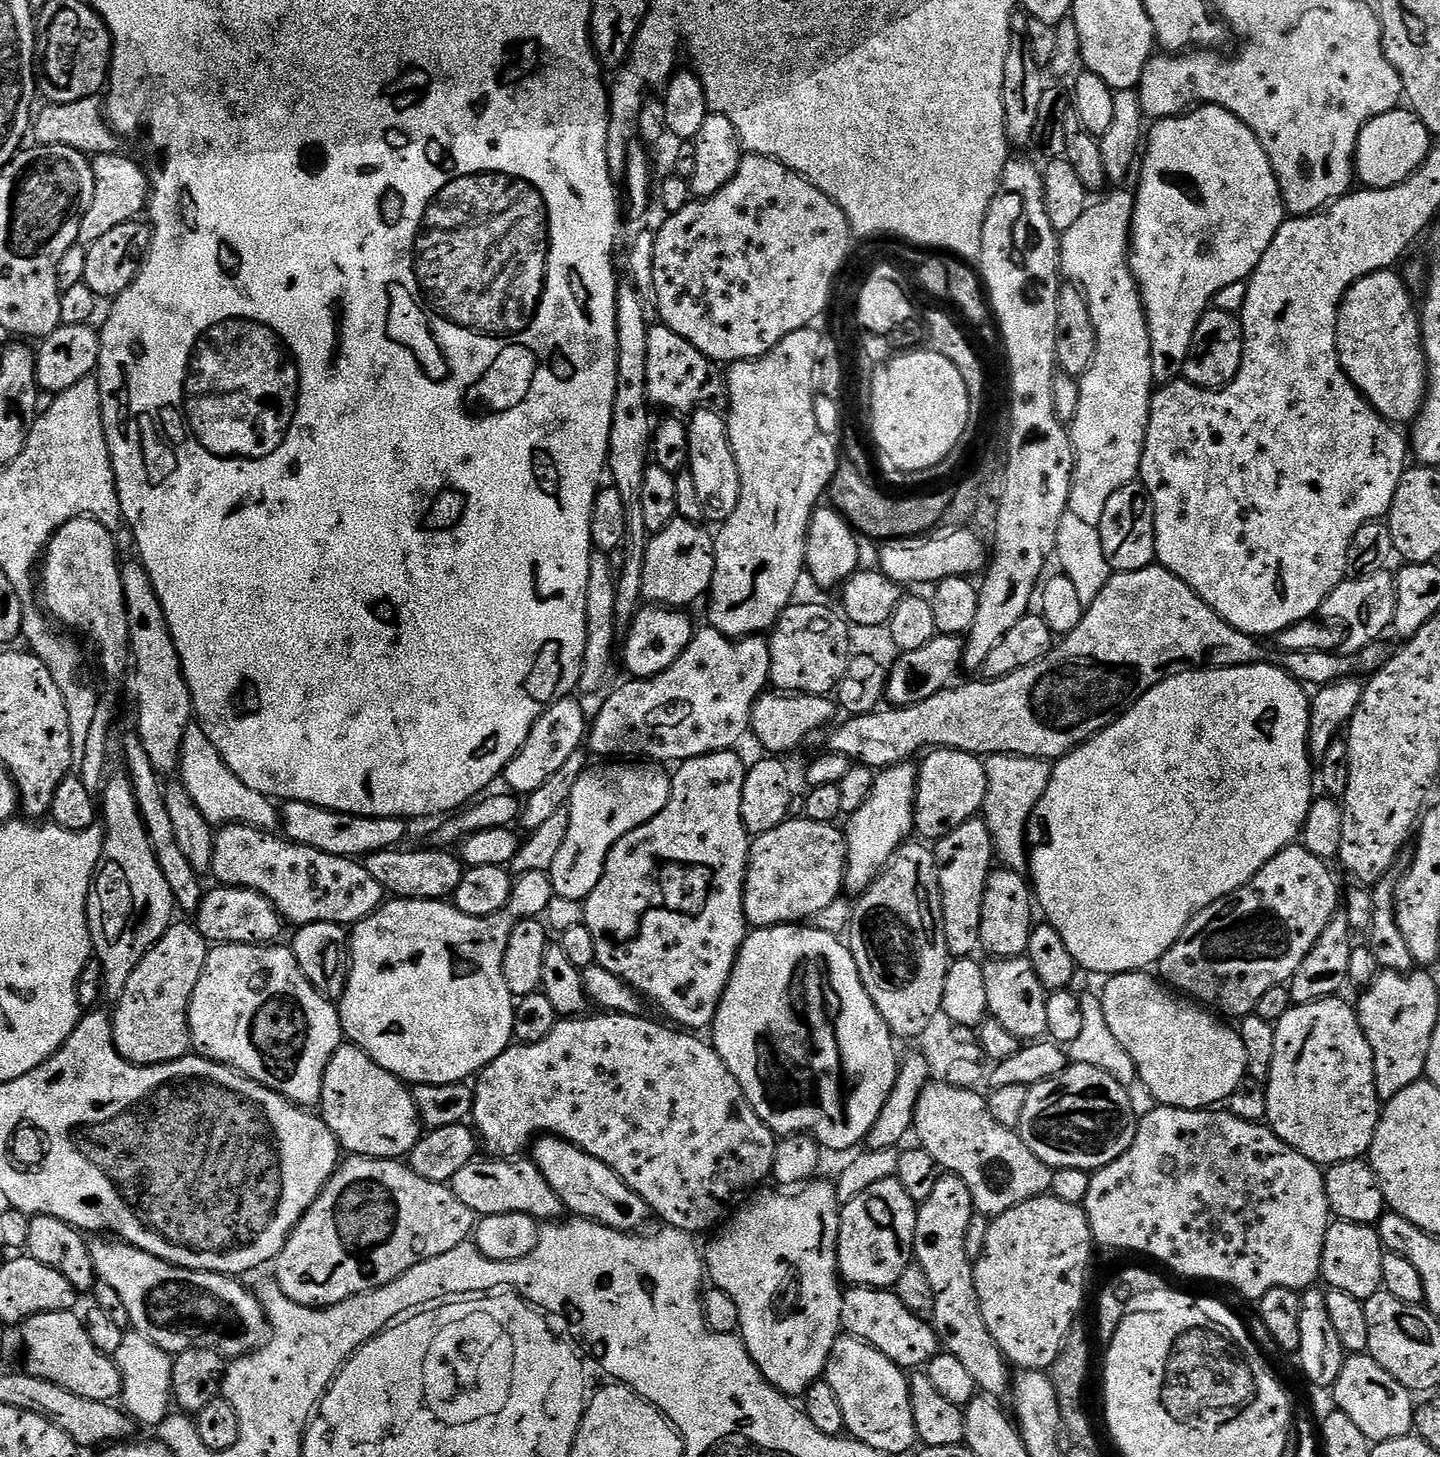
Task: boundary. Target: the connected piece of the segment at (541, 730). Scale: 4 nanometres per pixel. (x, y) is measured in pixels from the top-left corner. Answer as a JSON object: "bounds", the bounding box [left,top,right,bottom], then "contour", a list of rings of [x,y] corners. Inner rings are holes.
{"bounds":[502,695,590,794],"contour":[[[575,695],[563,696],[545,710],[538,722],[534,722],[522,750],[504,767],[502,773],[503,783],[508,783],[513,788],[509,788],[513,793],[529,794],[538,790],[565,765],[570,754],[582,748],[590,728],[590,720],[589,717],[584,717],[584,708],[576,699]]]}

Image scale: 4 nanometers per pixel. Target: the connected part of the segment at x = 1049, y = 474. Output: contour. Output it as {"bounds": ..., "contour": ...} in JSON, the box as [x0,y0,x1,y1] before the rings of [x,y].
{"bounds":[963,158,1076,670],"contour":[[[1010,158],[1006,162],[1000,188],[986,214],[978,272],[986,285],[990,308],[994,313],[998,332],[1004,335],[1004,348],[1008,351],[1008,368],[1012,371],[1012,434],[1007,437],[1007,491],[998,500],[1000,509],[994,529],[996,548],[994,544],[994,555],[982,576],[984,585],[981,583],[978,588],[978,615],[974,618],[974,626],[966,633],[968,643],[964,647],[963,667],[976,670],[983,669],[986,658],[990,658],[990,650],[994,650],[994,646],[998,646],[998,642],[1006,638],[1006,633],[1023,616],[1029,615],[1031,608],[1028,607],[1031,604],[1033,607],[1038,585],[1045,575],[1044,563],[1048,559],[1051,561],[1056,551],[1058,522],[1062,522],[1065,512],[1068,511],[1068,499],[1072,493],[1072,471],[1076,468],[1076,454],[1072,450],[1069,429],[1061,424],[1054,414],[1054,377],[1058,375],[1056,335],[1058,298],[1062,287],[1062,248],[1058,243],[1058,234],[1054,226],[1050,226],[1050,214],[1046,214],[1041,169],[1035,168],[1028,160]]]}

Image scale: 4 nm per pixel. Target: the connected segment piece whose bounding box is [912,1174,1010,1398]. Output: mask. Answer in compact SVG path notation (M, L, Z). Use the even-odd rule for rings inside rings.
M942 1174L938 1182L934 1182L930 1198L916 1209L912 1250L915 1263L920 1265L926 1278L930 1278L930 1290L934 1290L932 1316L943 1351L954 1354L954 1358L964 1364L983 1395L1000 1398L1010 1388L1010 1365L990 1330L986 1330L986 1322L982 1318L980 1299L972 1277L974 1262L966 1254L966 1230L972 1215L974 1209L966 1182L951 1174Z

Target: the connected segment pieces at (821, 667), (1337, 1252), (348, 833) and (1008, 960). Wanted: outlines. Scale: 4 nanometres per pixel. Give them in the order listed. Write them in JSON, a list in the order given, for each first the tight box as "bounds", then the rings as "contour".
[{"bounds":[770,602,854,696],"contour":[[[793,602],[784,609],[770,632],[770,684],[773,689],[784,694],[805,692],[828,696],[835,693],[854,649],[848,637],[850,625],[847,619],[833,608]]]},{"bounds":[1320,1219,1386,1300],"contour":[[[1333,1219],[1326,1230],[1326,1246],[1322,1246],[1322,1266],[1320,1275],[1323,1283],[1328,1283],[1331,1290],[1342,1290],[1342,1294],[1350,1294],[1350,1298],[1368,1300],[1375,1292],[1384,1287],[1382,1278],[1382,1262],[1386,1255],[1384,1243],[1380,1240],[1379,1231],[1370,1224],[1355,1224],[1345,1220]]]},{"bounds":[282,800,409,858],"contour":[[[290,800],[282,808],[283,828],[283,835],[294,844],[322,850],[322,854],[363,858],[372,852],[387,852],[403,845],[400,843],[403,842],[409,825],[398,818],[355,816],[345,812],[332,812],[328,808],[319,808],[310,802]]]},{"bounds":[984,955,1048,1042],"contour":[[[1027,955],[989,959],[984,964],[984,973],[989,1017],[1002,1022],[1002,1026],[1022,1042],[1041,1039],[1046,1033],[1048,993],[1042,982],[1038,982],[1038,974],[1034,974],[1034,966],[1030,966]]]}]

